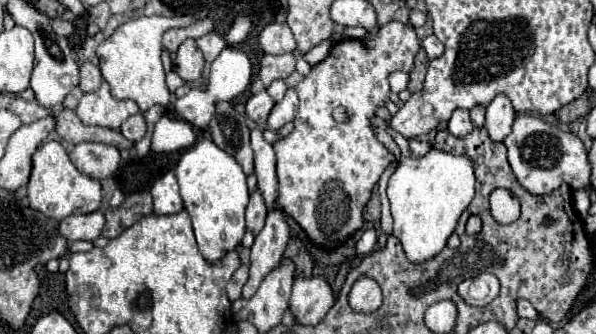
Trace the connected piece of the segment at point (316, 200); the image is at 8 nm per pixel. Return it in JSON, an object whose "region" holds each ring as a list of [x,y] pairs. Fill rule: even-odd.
{"region":[[[388,22],[372,32],[372,38],[360,40],[342,40],[332,46],[326,60],[318,62],[312,72],[296,86],[300,96],[300,110],[294,118],[294,130],[286,136],[276,140],[276,174],[278,174],[278,198],[276,206],[290,218],[294,218],[300,228],[306,232],[308,240],[314,246],[324,250],[336,250],[344,244],[356,230],[362,228],[364,218],[362,210],[372,196],[372,188],[378,184],[380,174],[394,162],[394,154],[376,140],[376,132],[372,126],[372,116],[378,106],[384,106],[390,96],[388,76],[396,70],[412,72],[414,56],[420,50],[420,40],[412,24],[402,22]],[[336,106],[344,106],[348,110],[350,120],[338,124],[332,118],[332,110]]]}

